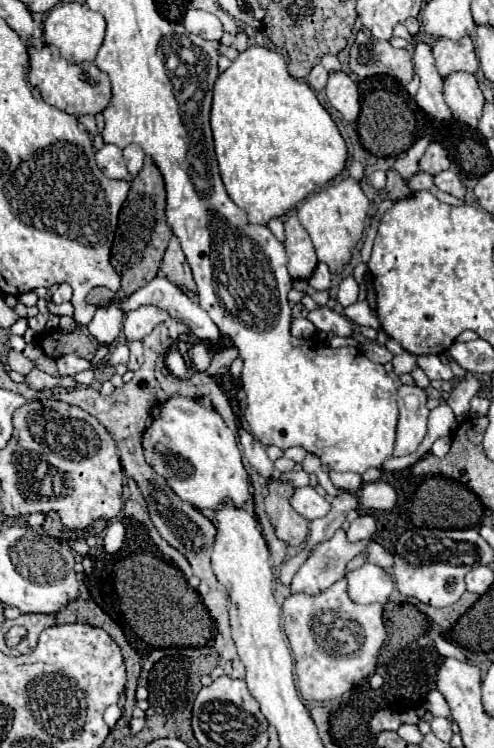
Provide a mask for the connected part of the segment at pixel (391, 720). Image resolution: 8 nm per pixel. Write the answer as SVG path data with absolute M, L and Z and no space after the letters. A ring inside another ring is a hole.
M380 710L374 714L374 718L370 722L372 732L396 731L398 726L400 726L400 718L398 718L398 712L394 712L394 710Z

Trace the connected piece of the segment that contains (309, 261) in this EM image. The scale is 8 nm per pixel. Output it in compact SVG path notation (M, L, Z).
M286 216L284 228L286 228L284 246L286 246L286 254L288 254L288 272L294 280L296 278L308 280L318 264L312 240L296 216Z

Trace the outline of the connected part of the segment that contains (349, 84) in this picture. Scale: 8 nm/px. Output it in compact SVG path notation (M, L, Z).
M338 72L338 74L330 74L324 90L330 104L344 116L344 120L354 124L360 114L358 86L344 72Z

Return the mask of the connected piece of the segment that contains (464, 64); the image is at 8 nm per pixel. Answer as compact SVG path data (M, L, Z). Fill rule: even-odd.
M464 36L460 40L448 40L448 38L438 38L434 48L432 48L436 68L442 76L448 76L450 72L462 70L474 74L478 68L478 60L474 54L474 44L470 36Z

